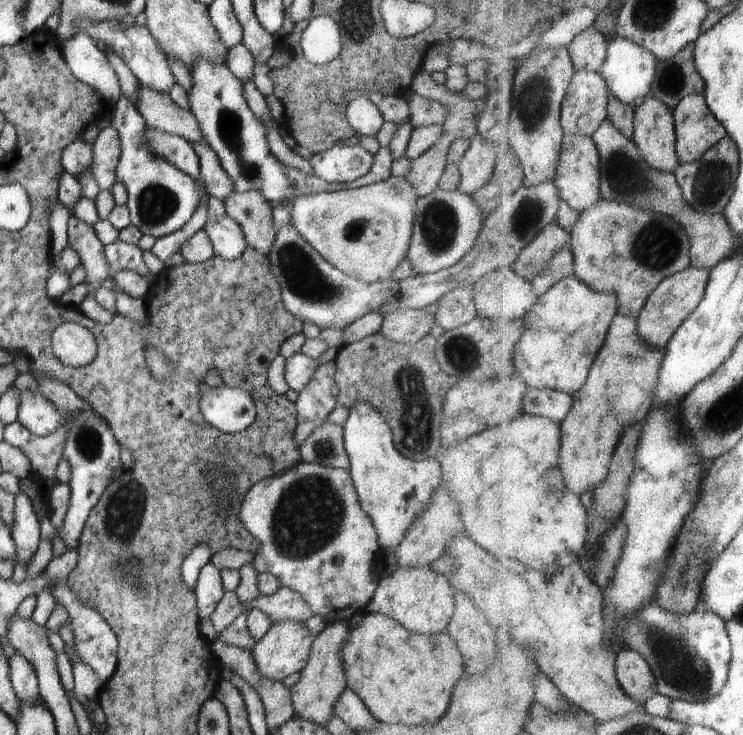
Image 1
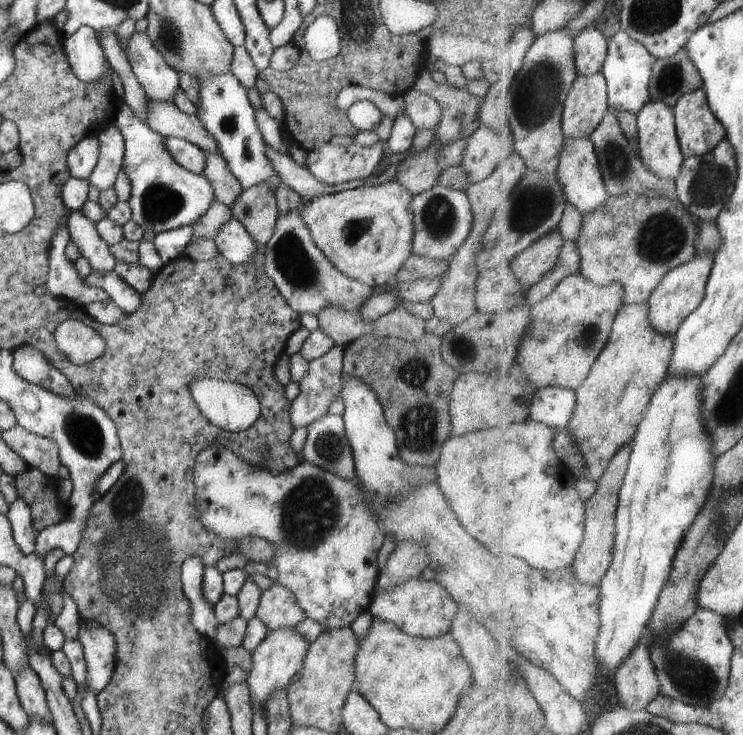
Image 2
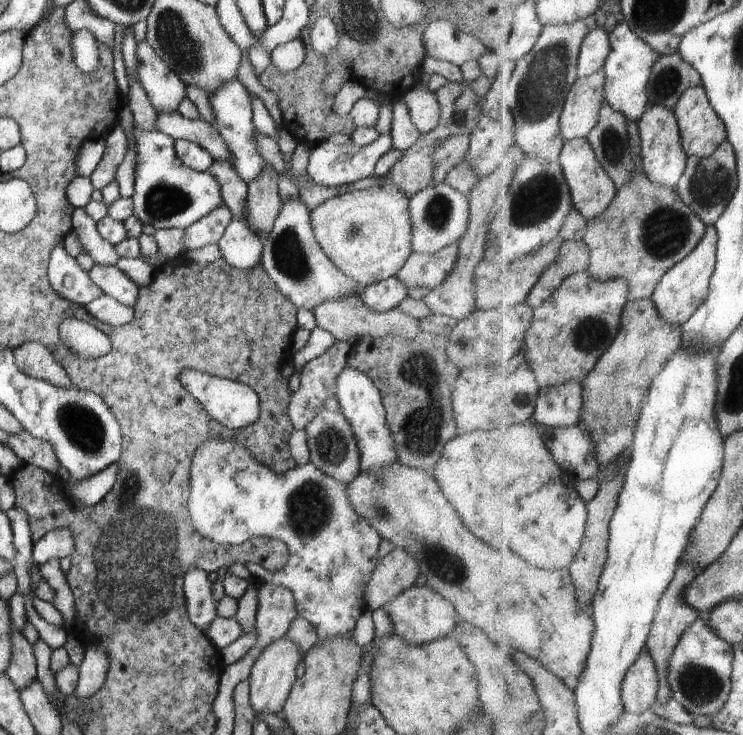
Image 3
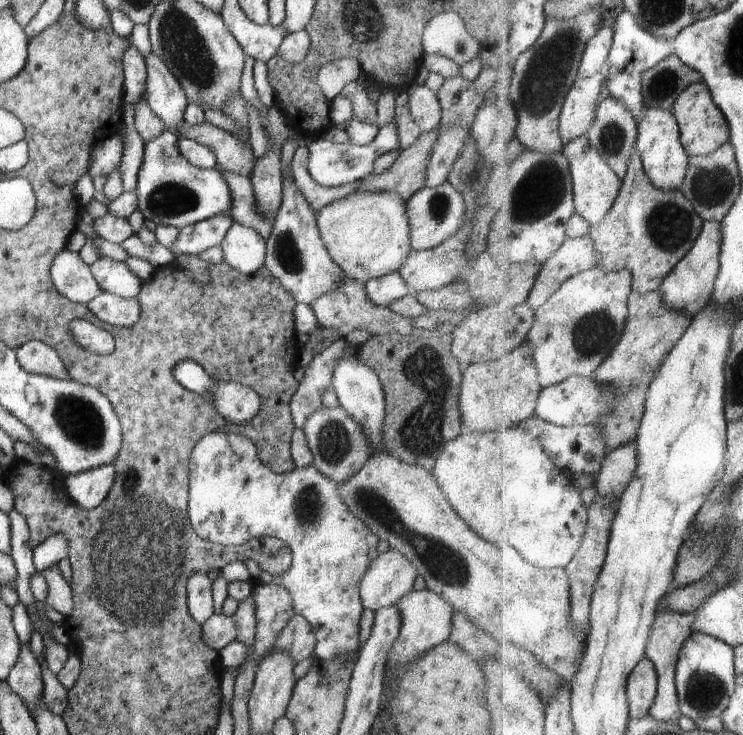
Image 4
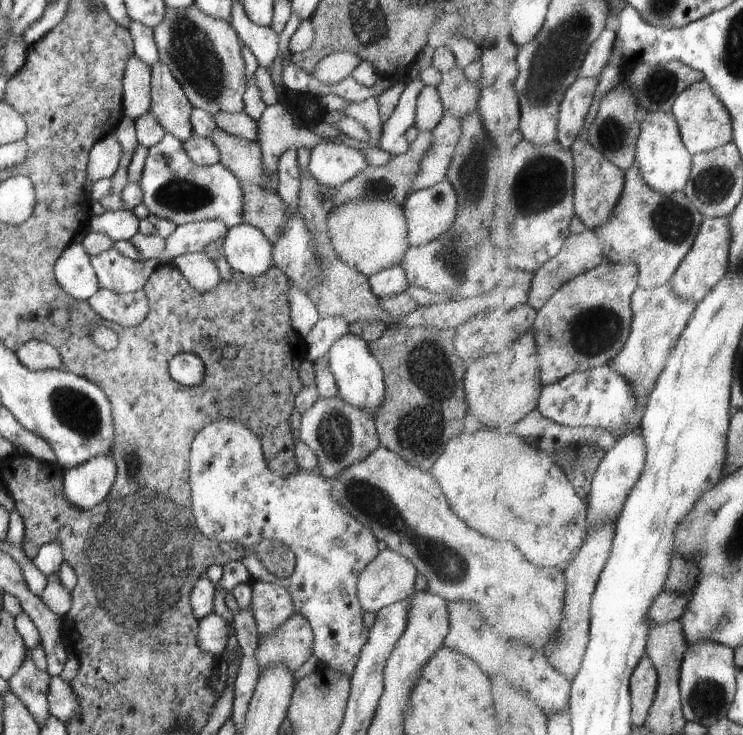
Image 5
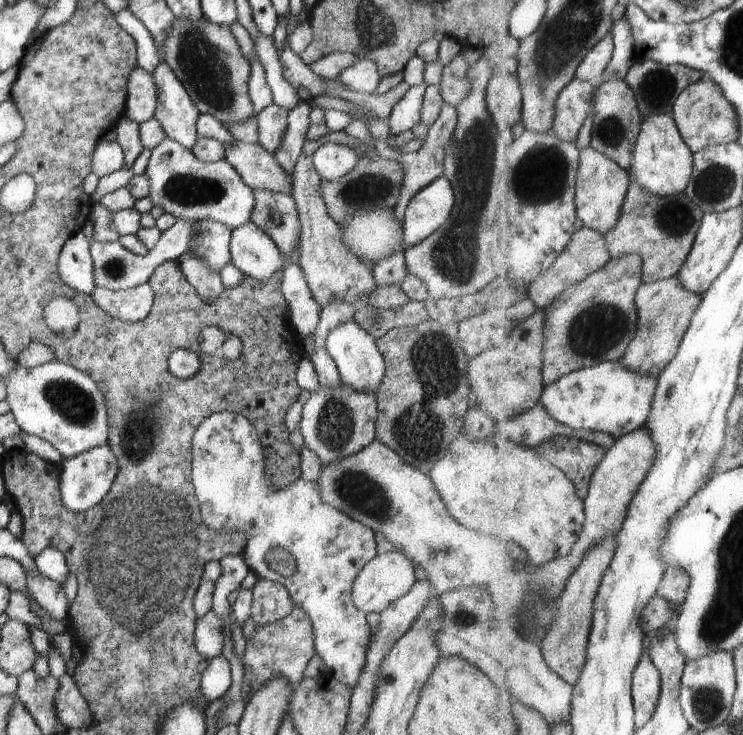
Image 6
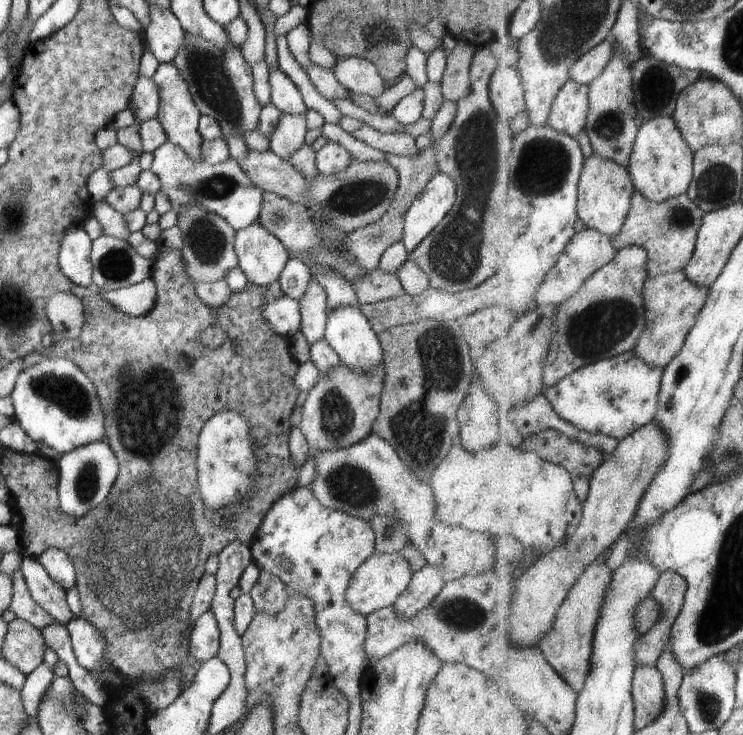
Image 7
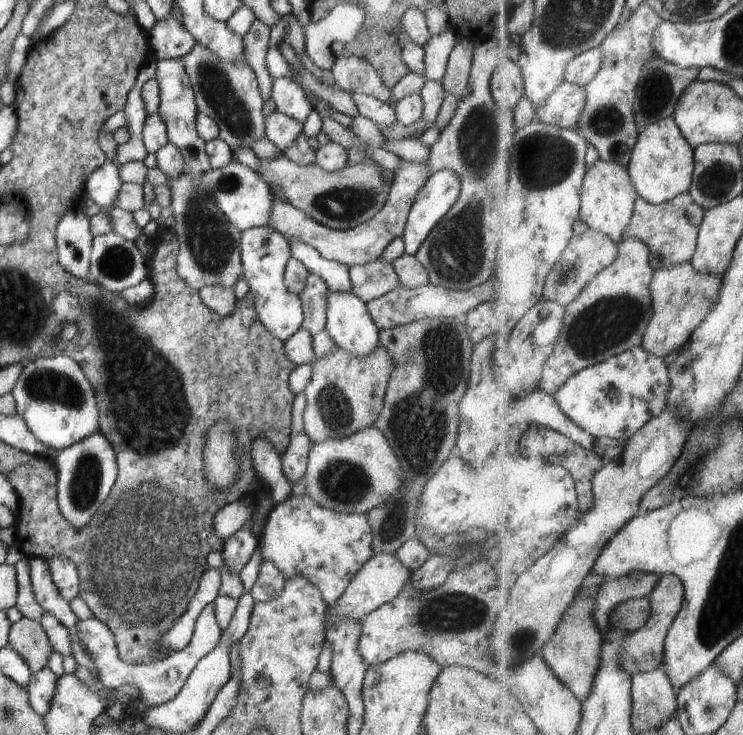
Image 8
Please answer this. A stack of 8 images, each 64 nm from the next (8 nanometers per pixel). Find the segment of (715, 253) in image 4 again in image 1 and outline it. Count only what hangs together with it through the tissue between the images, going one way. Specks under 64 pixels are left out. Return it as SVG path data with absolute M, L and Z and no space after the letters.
M692 265L688 270L670 276L660 284L649 299L647 307L639 314L640 318L638 318L640 320L638 322L640 336L643 336L644 340L650 344L650 348L656 348L656 350L668 348L668 344L675 338L676 333L703 303L710 279L711 270L696 268Z

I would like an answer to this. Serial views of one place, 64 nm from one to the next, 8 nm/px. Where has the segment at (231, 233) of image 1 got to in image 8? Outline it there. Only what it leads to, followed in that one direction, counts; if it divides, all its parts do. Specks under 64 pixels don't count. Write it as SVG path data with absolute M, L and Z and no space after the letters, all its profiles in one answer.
M270 227L250 228L240 236L240 256L244 280L254 294L254 304L260 322L283 341L287 341L302 327L303 312L300 298L290 294L284 286L284 272L291 250L284 236Z

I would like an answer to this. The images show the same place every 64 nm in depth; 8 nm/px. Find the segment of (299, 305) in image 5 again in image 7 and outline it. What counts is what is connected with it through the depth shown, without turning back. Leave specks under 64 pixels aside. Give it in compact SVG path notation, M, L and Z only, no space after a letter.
M290 258L278 279L278 284L284 296L288 296L300 304L300 300L304 298L304 294L308 290L310 279L308 265L304 264L300 258Z

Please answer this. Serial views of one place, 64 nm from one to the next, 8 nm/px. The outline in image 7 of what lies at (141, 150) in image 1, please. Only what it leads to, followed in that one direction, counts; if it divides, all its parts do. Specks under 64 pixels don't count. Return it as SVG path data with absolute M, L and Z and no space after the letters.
M200 115L197 130L203 140L224 140L229 148L229 159L216 165L206 164L206 162L194 164L182 148L167 141L152 153L153 162L150 170L160 180L158 192L161 191L167 196L176 214L180 214L180 210L184 208L204 208L204 212L212 212L224 218L234 230L258 223L260 212L262 212L263 190L252 184L246 172L234 162L234 160L240 162L242 158L248 156L246 143L236 136L224 138L218 122L208 115Z

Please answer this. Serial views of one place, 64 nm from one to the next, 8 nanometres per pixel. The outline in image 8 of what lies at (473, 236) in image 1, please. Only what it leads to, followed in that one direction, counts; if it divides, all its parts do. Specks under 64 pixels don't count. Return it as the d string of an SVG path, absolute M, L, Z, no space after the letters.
M452 170L436 171L430 175L426 184L420 189L420 192L411 204L402 240L405 244L405 252L415 256L416 251L422 246L422 243L438 224L446 213L456 204L461 190L460 178Z

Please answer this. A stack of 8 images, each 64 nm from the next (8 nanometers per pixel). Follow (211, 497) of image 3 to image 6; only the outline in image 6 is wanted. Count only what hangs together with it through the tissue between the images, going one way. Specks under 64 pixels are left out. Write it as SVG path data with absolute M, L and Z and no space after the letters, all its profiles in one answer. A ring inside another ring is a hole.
M219 412L203 420L192 438L191 470L202 522L212 532L222 536L228 532L242 535L246 566L258 579L271 580L287 588L292 602L303 608L312 622L314 648L325 662L328 673L340 681L340 684L354 688L366 662L366 648L372 632L366 614L352 602L352 585L364 564L378 554L375 532L324 502L320 496L318 480L308 482L304 478L298 478L296 482L278 491L278 488L272 486L272 480L268 480L263 458L260 438L255 428L240 413ZM276 546L288 550L294 557L295 572L288 578L276 574L266 562L266 554L270 552L270 548Z

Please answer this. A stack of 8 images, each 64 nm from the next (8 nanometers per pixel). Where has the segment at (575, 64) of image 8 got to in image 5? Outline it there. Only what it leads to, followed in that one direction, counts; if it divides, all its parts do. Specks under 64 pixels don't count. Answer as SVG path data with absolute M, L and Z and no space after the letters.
M612 14L607 30L594 43L591 51L588 52L587 59L584 64L582 64L582 70L580 70L580 76L578 76L578 78L600 78L600 76L602 76L602 72L604 72L606 66L610 64L612 54L614 54L617 48L620 16L621 14L618 14L618 16Z

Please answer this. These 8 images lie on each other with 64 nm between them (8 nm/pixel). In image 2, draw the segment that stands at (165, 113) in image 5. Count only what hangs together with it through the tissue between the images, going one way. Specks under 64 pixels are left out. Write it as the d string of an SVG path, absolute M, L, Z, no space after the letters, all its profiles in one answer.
M134 30L134 34L128 40L128 44L122 46L122 42L120 42L120 48L122 48L122 52L124 52L124 56L126 56L128 64L132 67L132 72L139 80L147 98L150 98L152 102L171 102L171 100L174 100L178 88L181 88L178 73L166 64L166 60L152 46L152 42L148 40L145 32Z

